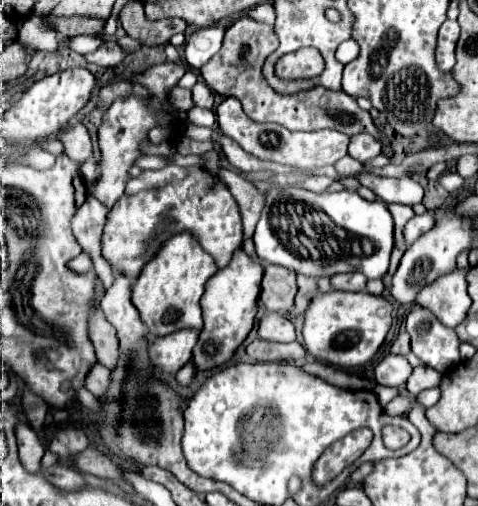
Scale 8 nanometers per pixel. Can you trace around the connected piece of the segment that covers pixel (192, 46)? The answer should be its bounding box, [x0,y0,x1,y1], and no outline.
[185,25,225,69]

